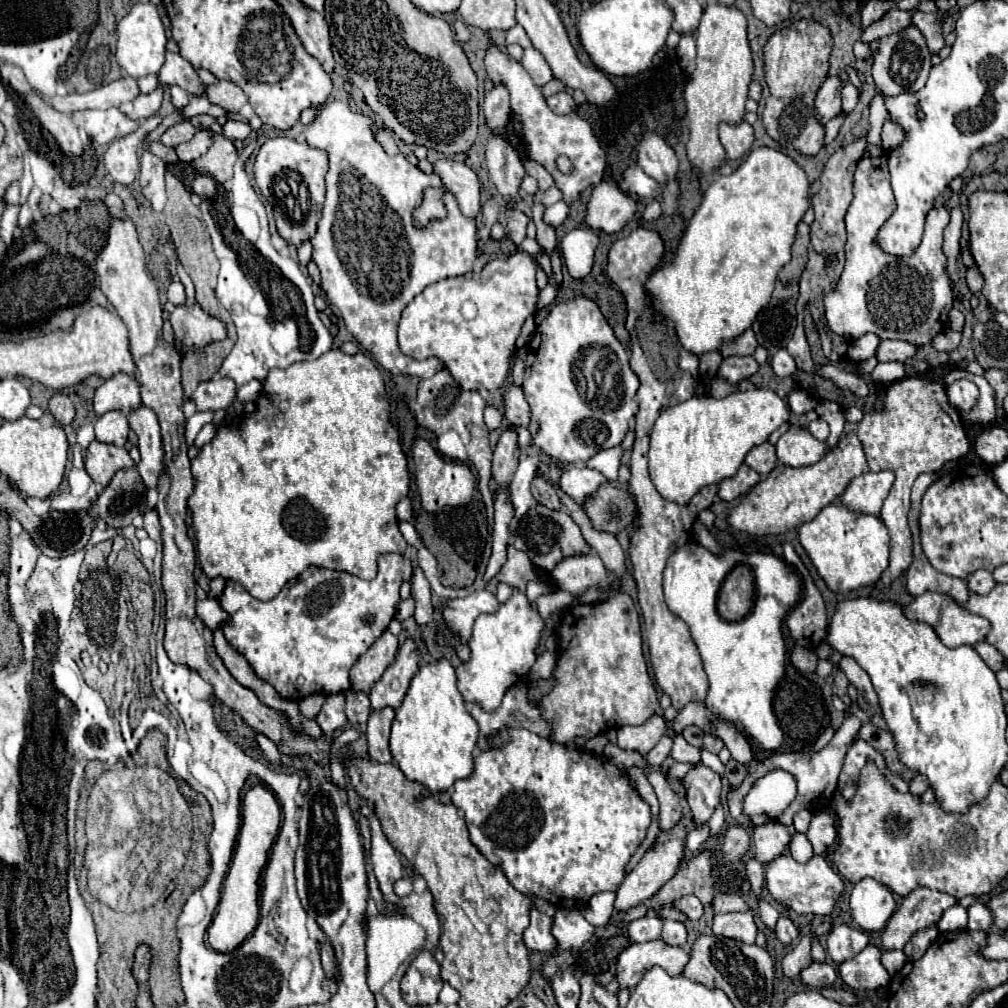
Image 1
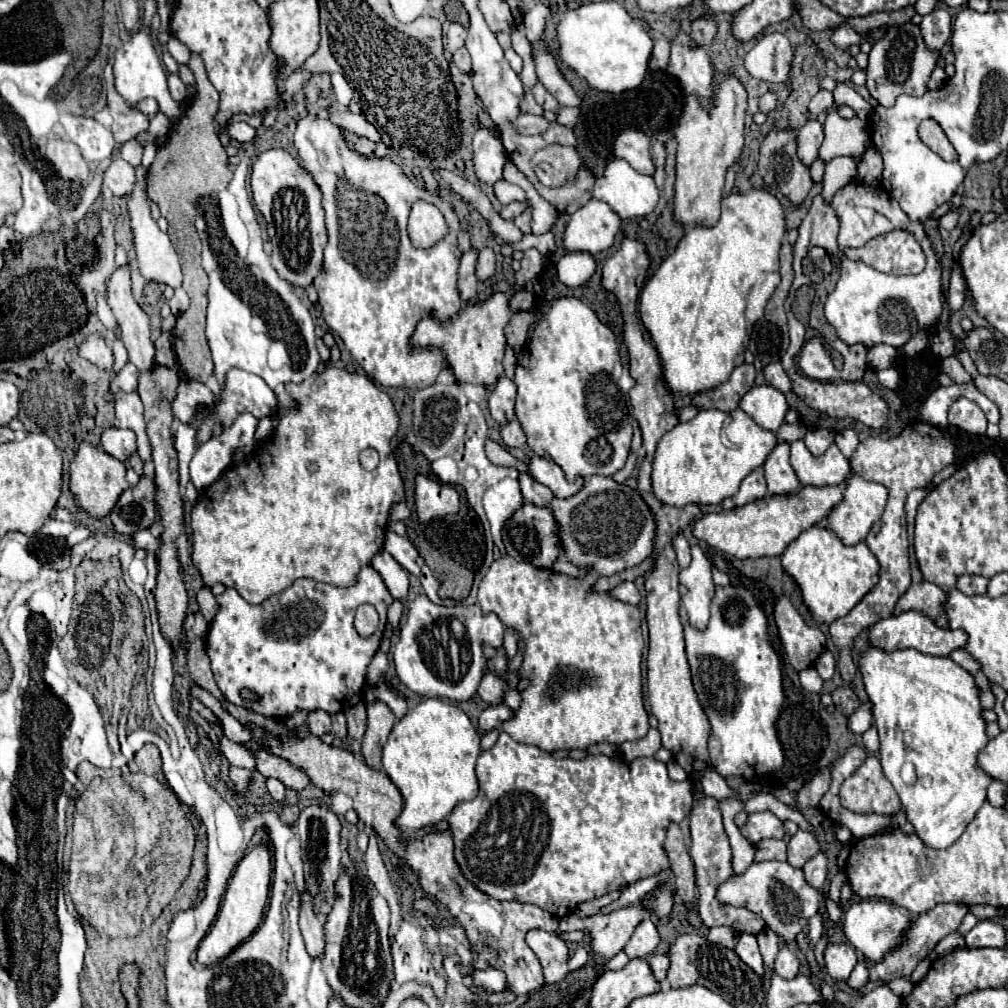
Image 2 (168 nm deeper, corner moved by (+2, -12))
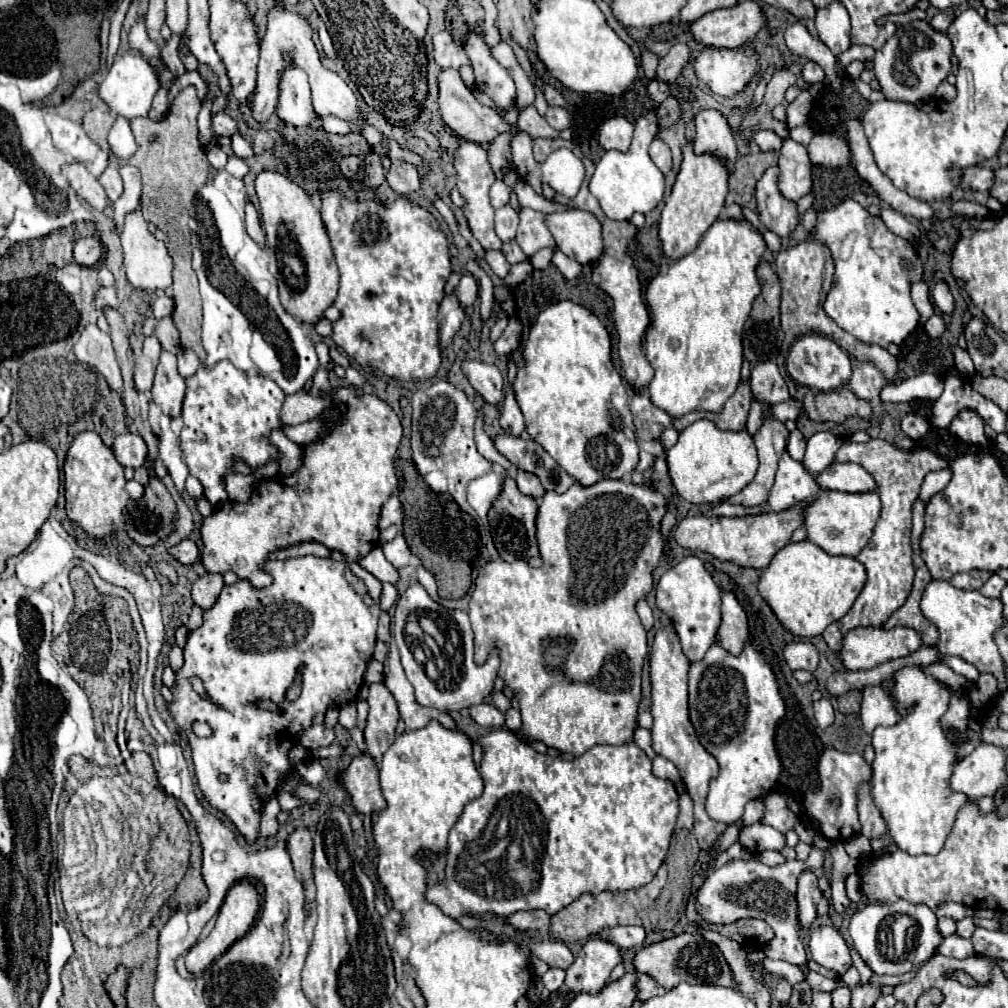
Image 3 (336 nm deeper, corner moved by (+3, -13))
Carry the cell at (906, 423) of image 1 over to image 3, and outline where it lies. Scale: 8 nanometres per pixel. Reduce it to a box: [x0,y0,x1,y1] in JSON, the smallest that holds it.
[822,438,948,660]

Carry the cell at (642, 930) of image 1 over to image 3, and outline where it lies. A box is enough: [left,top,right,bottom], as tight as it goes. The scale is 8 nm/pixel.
[608,926,646,950]

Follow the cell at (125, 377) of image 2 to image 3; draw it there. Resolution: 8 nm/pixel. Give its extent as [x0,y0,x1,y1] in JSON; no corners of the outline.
[134,336,162,394]

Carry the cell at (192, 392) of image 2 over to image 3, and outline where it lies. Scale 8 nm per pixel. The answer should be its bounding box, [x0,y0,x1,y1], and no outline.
[152,352,186,418]

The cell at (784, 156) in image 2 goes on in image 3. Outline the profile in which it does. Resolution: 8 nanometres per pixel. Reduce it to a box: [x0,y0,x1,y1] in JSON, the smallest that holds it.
[756,166,798,238]

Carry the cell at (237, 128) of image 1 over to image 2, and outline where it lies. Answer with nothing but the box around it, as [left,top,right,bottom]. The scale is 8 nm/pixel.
[227,123,255,143]

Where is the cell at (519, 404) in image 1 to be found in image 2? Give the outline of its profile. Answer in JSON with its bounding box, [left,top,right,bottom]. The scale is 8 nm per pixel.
[489,375,515,423]

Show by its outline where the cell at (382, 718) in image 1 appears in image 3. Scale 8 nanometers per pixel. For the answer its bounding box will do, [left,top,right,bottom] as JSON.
[364,682,398,764]

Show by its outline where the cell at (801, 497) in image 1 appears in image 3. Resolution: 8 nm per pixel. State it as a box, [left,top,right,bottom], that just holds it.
[674,502,810,568]

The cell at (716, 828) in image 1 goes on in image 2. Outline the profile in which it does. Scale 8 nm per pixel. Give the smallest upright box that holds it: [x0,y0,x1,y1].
[735,933,764,982]

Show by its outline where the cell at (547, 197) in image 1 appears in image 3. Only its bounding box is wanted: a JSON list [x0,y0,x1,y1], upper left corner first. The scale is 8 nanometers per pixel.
[496,206,518,243]

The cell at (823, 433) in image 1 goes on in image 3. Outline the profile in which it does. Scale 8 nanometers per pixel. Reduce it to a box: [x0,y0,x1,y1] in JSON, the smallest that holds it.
[804,432,842,474]

